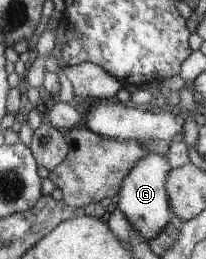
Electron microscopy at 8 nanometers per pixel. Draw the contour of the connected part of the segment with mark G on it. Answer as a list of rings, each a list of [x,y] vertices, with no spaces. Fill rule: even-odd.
[[[147,151],[133,166],[119,189],[118,209],[125,214],[133,228],[145,238],[146,242],[155,239],[172,222],[171,200],[166,187],[172,170],[166,156]]]

